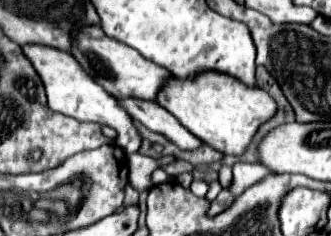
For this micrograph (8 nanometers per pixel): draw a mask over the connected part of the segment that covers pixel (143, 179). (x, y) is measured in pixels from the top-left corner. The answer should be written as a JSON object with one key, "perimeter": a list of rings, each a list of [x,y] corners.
{"perimeter":[[[134,153],[134,155],[128,155],[128,181],[130,185],[136,189],[136,191],[148,191],[152,187],[150,183],[150,173],[156,169],[156,167],[162,167],[174,161],[173,156],[162,156],[158,159],[154,157],[146,157],[146,155],[140,155],[140,153]]]}

